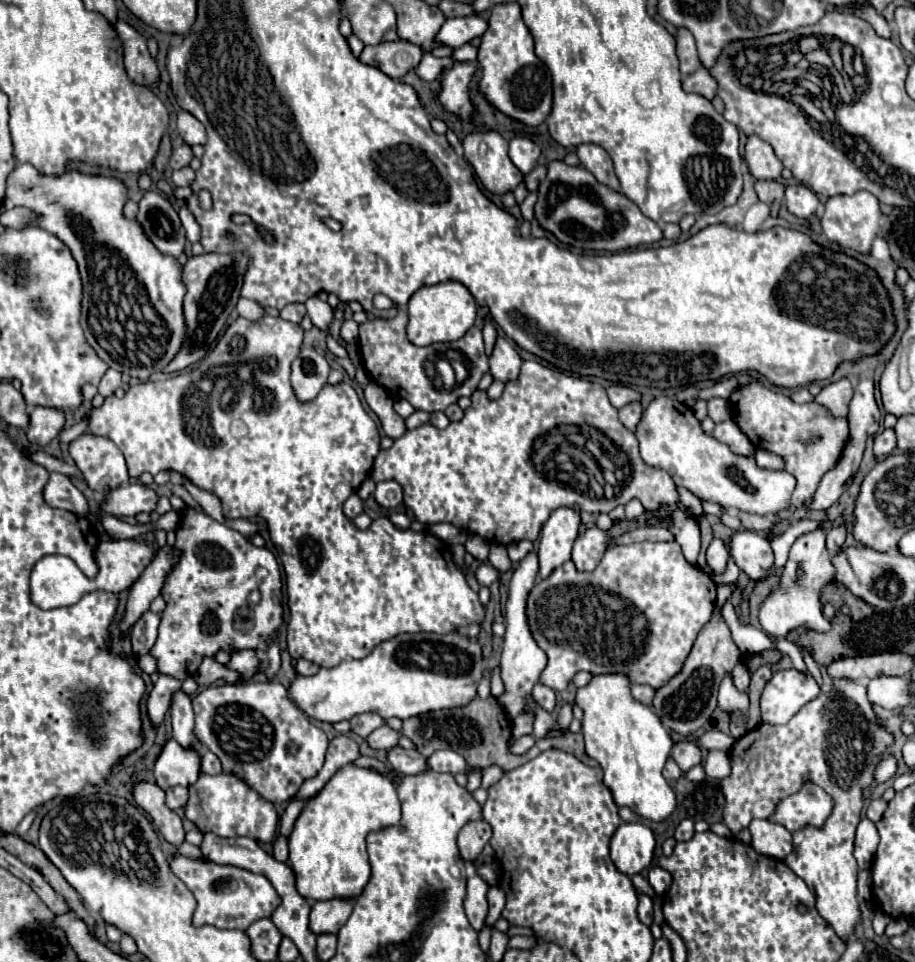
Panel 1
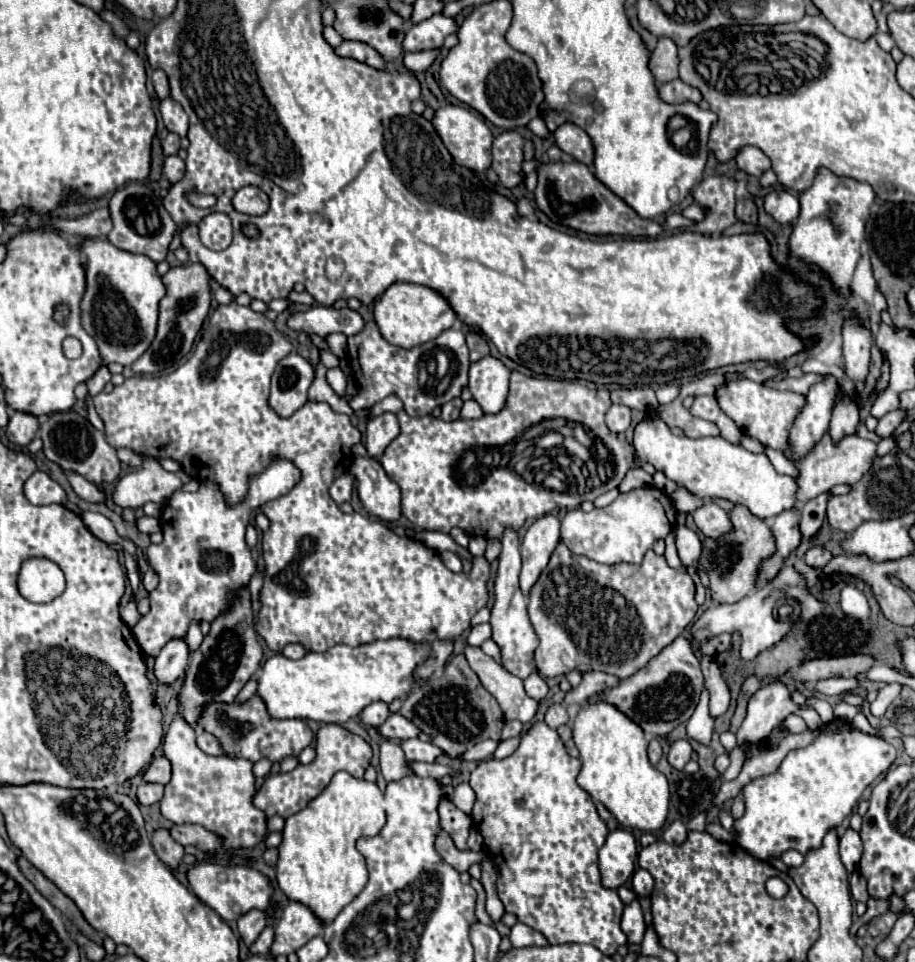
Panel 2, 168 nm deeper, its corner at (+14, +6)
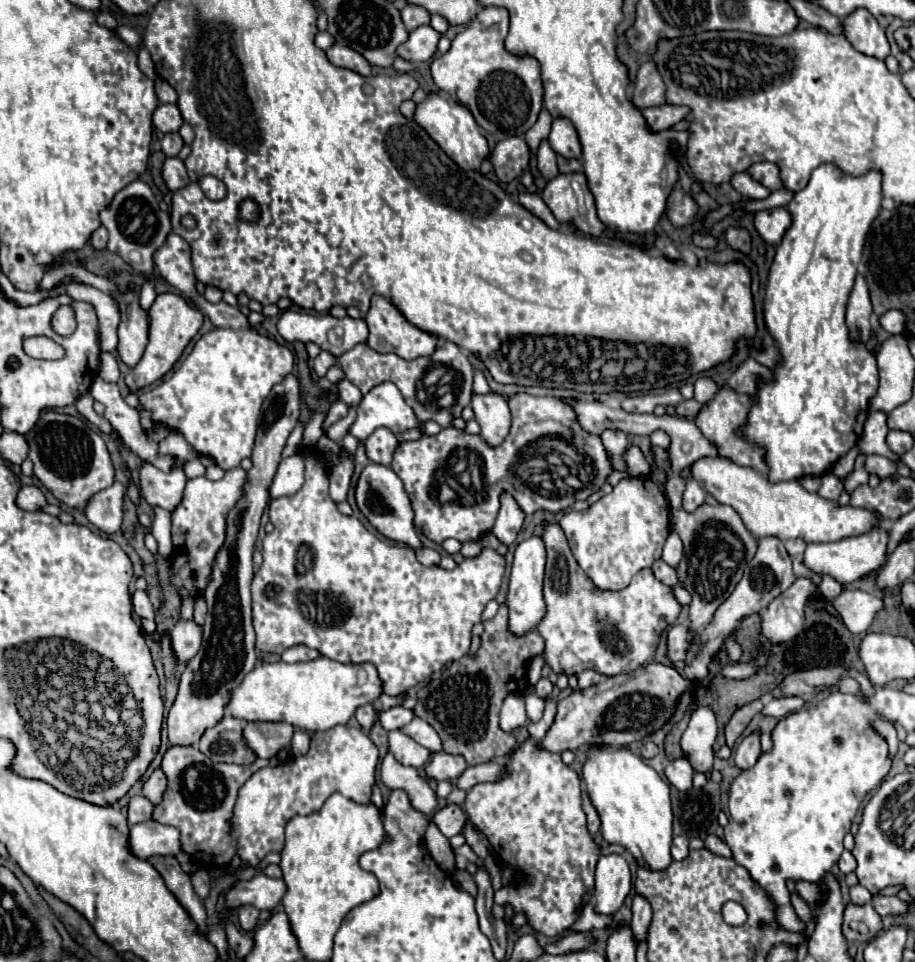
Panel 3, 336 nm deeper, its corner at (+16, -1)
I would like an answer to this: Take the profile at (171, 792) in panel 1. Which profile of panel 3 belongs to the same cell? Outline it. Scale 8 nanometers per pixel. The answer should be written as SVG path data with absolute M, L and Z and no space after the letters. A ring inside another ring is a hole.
M134 796L128 804L128 824L146 822L152 816L154 806L144 796Z

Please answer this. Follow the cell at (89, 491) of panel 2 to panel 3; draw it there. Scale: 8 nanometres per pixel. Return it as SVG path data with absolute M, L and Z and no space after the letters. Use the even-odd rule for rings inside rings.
M114 482L110 488L100 490L98 494L92 496L88 508L86 508L86 518L106 534L114 534L120 530L122 516L124 516L124 494L128 490L128 482Z

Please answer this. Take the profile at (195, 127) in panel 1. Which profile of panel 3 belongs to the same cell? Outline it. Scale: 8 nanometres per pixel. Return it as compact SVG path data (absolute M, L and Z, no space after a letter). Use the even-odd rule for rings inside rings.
M160 104L154 112L154 126L160 132L178 132L178 128L182 126L182 116L176 104Z

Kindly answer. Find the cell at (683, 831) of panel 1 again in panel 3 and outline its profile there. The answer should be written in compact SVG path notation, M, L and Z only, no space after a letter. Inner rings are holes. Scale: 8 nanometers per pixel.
M674 836L674 842L672 842L672 858L674 860L684 860L686 856L688 856L688 838Z

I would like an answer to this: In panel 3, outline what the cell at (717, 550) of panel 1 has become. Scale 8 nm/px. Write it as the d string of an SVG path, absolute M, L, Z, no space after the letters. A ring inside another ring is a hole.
M670 532L668 538L666 538L666 542L664 542L664 548L662 548L662 560L668 566L676 568L676 564L680 562L682 554L684 554L684 548L680 544L680 536L676 536L676 532Z

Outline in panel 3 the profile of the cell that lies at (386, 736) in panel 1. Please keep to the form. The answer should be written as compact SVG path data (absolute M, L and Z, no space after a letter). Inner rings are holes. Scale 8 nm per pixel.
M416 718L410 724L406 724L402 730L408 732L408 736L412 736L418 744L428 748L430 752L440 752L442 750L442 740L440 740L438 732L426 720Z

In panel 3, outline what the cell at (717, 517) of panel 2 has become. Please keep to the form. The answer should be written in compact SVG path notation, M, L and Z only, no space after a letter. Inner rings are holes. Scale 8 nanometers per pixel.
M686 478L686 488L682 494L682 508L686 512L694 512L700 504L704 504L704 496L706 492L698 486L698 482L694 478Z

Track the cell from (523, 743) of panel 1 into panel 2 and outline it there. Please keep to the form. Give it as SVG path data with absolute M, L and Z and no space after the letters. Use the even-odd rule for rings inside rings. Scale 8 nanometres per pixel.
M492 739L480 741L470 751L466 751L462 755L462 759L466 759L466 761L484 761L484 759L492 757L492 753L496 751L496 747L498 747L498 741L492 741Z

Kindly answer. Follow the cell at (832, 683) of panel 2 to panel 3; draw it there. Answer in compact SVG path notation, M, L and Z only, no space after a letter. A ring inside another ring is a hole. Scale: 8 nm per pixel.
M766 698L762 714L764 716L774 716L774 718L784 718L790 712L798 712L804 706L804 698Z

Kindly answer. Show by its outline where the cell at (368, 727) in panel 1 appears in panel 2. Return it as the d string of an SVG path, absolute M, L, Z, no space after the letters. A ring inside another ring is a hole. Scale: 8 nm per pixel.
M378 701L378 703L370 703L370 705L366 705L354 719L360 721L360 723L364 723L364 725L378 727L380 723L384 723L384 719L386 719L388 715L390 715L388 705L382 703L382 701Z

